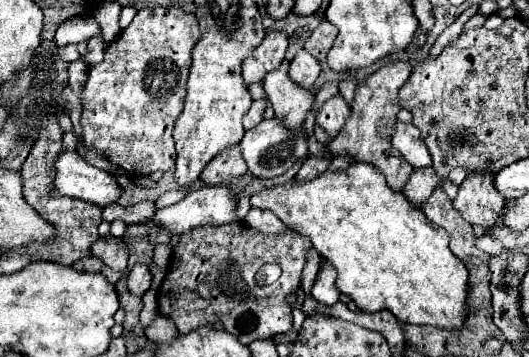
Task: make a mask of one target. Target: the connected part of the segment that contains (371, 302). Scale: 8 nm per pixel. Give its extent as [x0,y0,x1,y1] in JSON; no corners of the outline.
[250,162,468,330]

